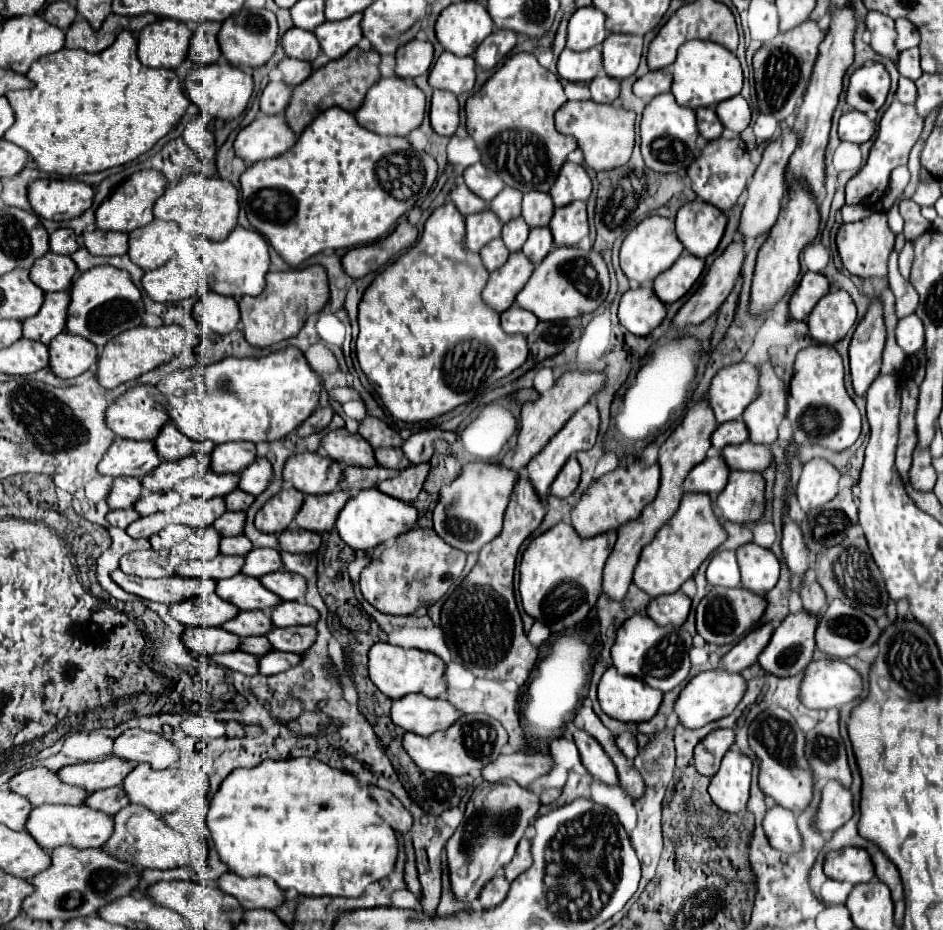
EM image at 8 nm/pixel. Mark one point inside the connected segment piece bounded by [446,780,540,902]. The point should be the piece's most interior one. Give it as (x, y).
(485, 841)

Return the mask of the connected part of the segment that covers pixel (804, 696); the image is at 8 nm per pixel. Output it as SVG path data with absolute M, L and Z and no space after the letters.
M822 658L806 666L800 700L806 708L840 708L862 694L862 678L844 660Z

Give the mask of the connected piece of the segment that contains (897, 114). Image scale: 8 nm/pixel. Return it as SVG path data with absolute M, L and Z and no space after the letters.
M894 100L894 104L890 104L890 108L884 112L884 116L880 120L878 136L870 148L870 156L866 160L866 166L846 184L846 204L874 204L874 202L878 202L888 188L890 172L896 166L908 162L908 154L910 154L912 146L916 144L916 140L920 138L922 128L924 128L924 118L918 116L916 108Z

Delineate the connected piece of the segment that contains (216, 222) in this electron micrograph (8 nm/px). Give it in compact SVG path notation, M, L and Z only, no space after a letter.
M190 174L180 178L178 184L166 188L162 198L158 198L158 202L154 204L154 218L172 220L192 236L220 242L226 240L226 236L236 228L238 210L238 190L228 180Z

